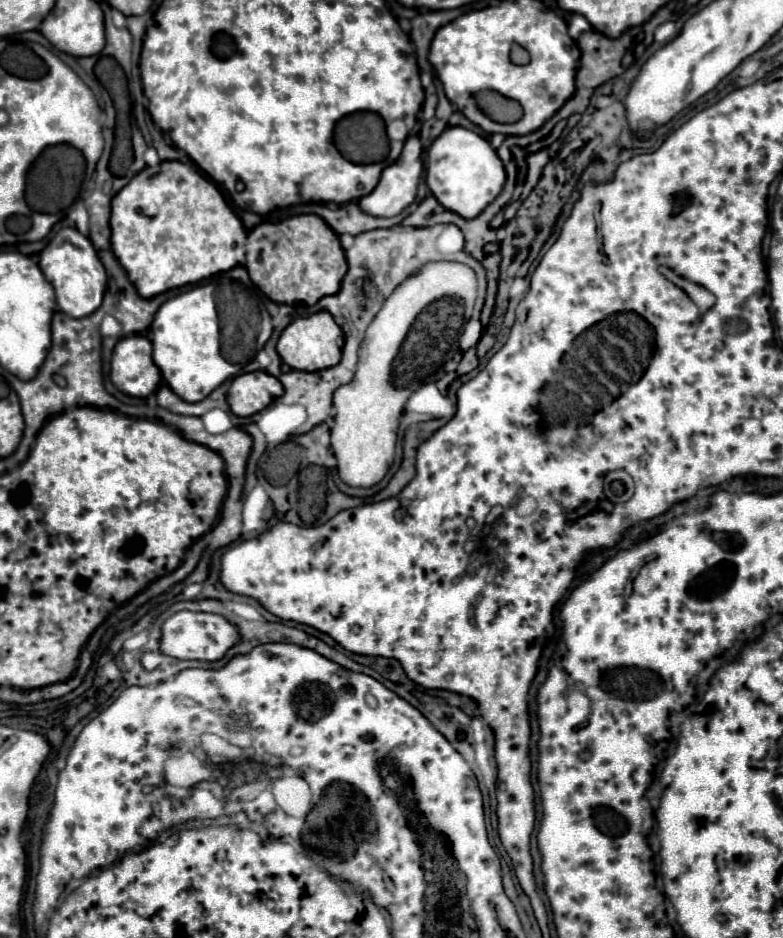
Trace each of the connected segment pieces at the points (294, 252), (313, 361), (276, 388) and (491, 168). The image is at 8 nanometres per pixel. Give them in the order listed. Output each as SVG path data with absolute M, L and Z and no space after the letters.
M296 215L280 223L260 223L248 233L244 249L250 279L274 303L314 305L326 295L336 295L348 271L338 235L318 215Z
M320 311L314 313L310 317L302 317L292 321L280 335L278 339L278 355L282 357L282 361L286 365L290 365L292 369L298 371L320 371L320 369L328 369L340 363L342 359L342 329L334 323L332 315L328 311Z
M266 371L238 375L228 389L230 412L238 417L250 417L284 393L282 383Z
M446 127L446 131L427 150L425 166L430 193L440 201L440 205L464 219L478 217L484 207L498 197L506 179L504 165L490 143L464 127Z

